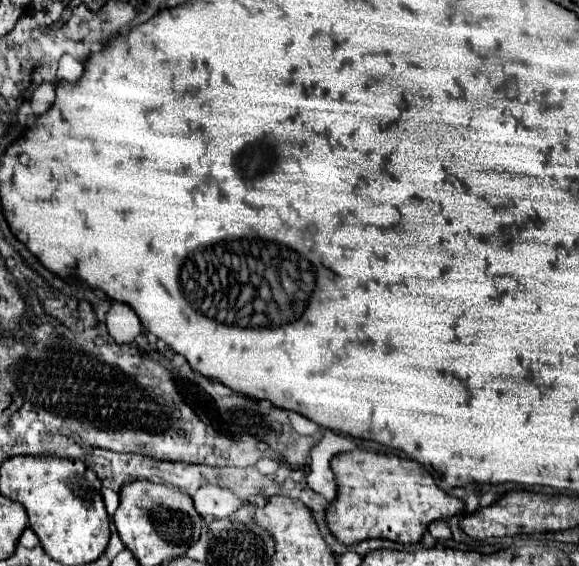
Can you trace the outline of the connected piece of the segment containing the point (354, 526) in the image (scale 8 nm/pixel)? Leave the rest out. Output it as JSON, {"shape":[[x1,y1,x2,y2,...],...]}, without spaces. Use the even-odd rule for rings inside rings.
{"shape":[[364,449,338,453,330,461,336,479,336,499,326,509,330,533,344,545,364,539,390,539,402,545,418,543,430,521,464,513,460,499,444,493,432,475,416,461]]}

